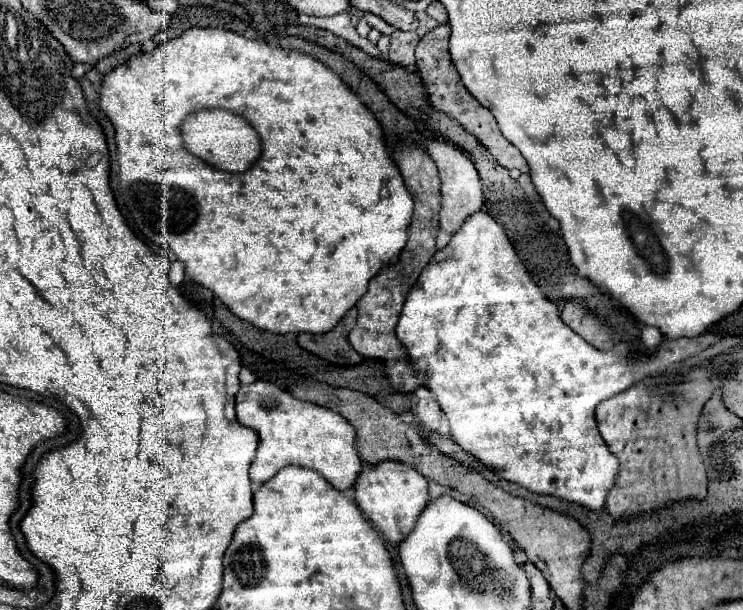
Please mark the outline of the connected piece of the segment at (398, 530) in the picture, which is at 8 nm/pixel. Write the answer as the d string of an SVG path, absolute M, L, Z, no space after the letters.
M384 460L380 464L364 464L354 484L354 502L392 544L402 542L414 528L414 522L428 500L428 480L418 470L400 462Z

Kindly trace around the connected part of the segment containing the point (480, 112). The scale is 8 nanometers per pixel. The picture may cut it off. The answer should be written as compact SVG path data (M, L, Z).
M444 24L444 26L438 26L434 30L430 30L418 44L418 52L416 52L416 68L426 84L426 92L430 96L430 104L436 108L436 110L442 110L446 114L450 114L452 118L456 118L468 132L472 132L490 152L492 156L504 166L504 168L518 168L522 174L528 174L530 168L524 160L524 156L520 154L520 150L516 150L500 132L498 128L498 122L496 118L492 116L492 112L488 108L484 108L468 90L466 86L462 84L452 60L450 60L450 54L448 54L448 38L450 38L450 28Z

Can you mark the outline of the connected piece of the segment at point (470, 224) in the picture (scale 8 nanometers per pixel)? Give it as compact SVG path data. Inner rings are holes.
M474 212L472 216L468 216L468 220L464 220L464 224L452 234L452 240L438 250L432 260L428 262L428 266L424 268L424 272L420 274L414 290L408 292L398 326L396 326L396 336L400 340L400 344L404 344L406 352L408 352L408 362L412 364L412 370L416 372L416 376L424 382L426 388L430 388L430 392L434 394L436 402L440 404L442 412L448 416L450 420L450 434L454 436L454 442L458 446L462 446L468 454L472 454L474 458L478 458L486 468L494 470L500 478L516 482L524 488L528 488L530 492L536 494L550 494L550 496L558 496L564 498L568 502L576 502L580 506L592 508L592 510L602 510L606 506L606 492L614 486L614 478L616 478L616 470L618 470L618 460L612 456L612 452L608 450L608 446L604 444L596 420L594 420L594 410L596 406L606 400L612 398L616 394L620 394L622 390L630 388L632 384L656 376L660 374L666 366L670 366L672 362L682 362L686 358L692 358L696 354L700 354L702 350L710 348L712 344L720 342L724 336L720 332L706 332L700 334L696 338L676 338L676 340L662 340L662 344L658 346L658 350L654 354L646 354L646 356L638 356L630 352L630 346L626 342L616 344L612 350L596 350L592 348L586 340L580 340L580 336L576 336L576 332L572 332L562 320L560 320L560 310L558 306L546 298L542 294L542 290L538 288L538 284L530 278L524 262L518 258L512 242L508 240L504 228L488 214L488 212Z

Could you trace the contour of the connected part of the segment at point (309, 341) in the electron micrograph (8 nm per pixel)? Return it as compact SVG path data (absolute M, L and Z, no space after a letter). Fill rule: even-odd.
M350 308L346 312L346 316L326 334L298 334L298 344L332 362L332 364L340 364L340 366L354 366L358 362L362 362L362 356L350 346L348 342L348 334L350 328L356 322L356 308Z

